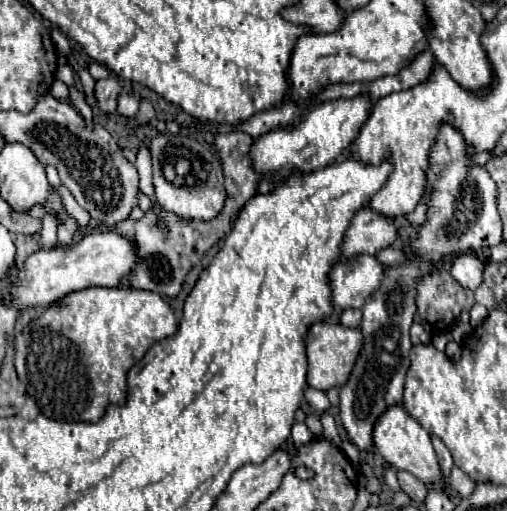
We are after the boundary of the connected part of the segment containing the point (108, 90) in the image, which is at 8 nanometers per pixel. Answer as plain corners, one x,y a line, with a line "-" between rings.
110,76
106,80
96,80
94,94
96,94
98,108
102,112
106,112
106,114
116,112
116,98
120,96
120,84
118,84
116,76

